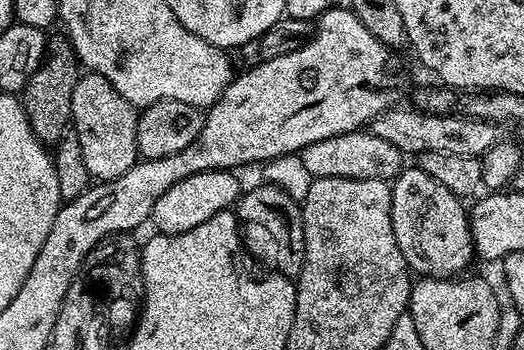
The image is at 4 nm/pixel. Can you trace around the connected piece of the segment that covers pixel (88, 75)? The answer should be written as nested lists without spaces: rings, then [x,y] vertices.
[[[86,71],[78,79],[75,94],[71,94],[71,114],[71,128],[83,146],[83,158],[87,162],[90,177],[98,181],[114,180],[127,174],[127,170],[137,163],[138,109],[127,102],[127,98],[123,98],[123,94],[119,94],[119,90],[107,82],[107,78],[98,72]]]

